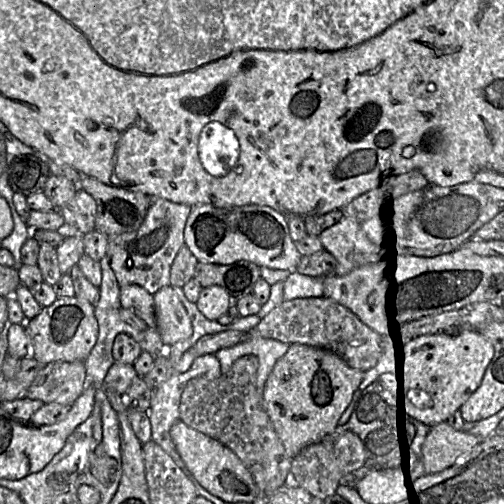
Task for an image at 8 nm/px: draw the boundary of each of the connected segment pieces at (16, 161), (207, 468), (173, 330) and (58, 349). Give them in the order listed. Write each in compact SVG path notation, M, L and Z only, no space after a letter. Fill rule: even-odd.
M21 154L13 158L8 170L8 183L13 192L26 197L42 191L50 175L48 166L35 154Z
M181 420L170 431L176 450L199 484L212 495L225 502L252 503L256 497L256 485L251 473L241 460L219 441L187 426Z
M162 287L153 295L156 328L165 346L189 338L193 327L189 315L177 297L174 287Z
M58 297L51 305L43 307L34 318L24 323L31 344L31 357L41 363L57 361L85 361L98 335L95 306L84 299Z

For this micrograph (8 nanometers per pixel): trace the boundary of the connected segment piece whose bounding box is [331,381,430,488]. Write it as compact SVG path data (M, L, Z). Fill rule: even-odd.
M374 381L361 393L349 419L343 425L337 425L331 434L349 431L360 439L364 451L364 464L357 470L343 476L339 485L354 488L355 485L371 470L386 469L398 465L411 456L424 443L430 426L415 415L410 408L401 405Z

